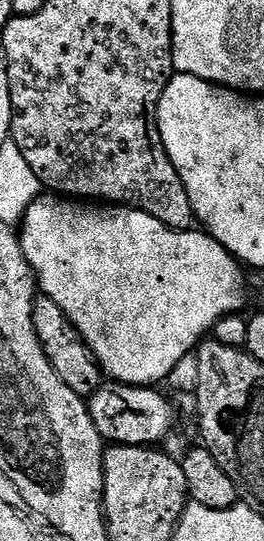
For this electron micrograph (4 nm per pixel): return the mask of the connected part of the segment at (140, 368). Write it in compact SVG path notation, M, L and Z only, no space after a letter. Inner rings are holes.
M43 193L31 202L29 209L23 214L18 237L29 265L35 270L38 290L53 301L57 301L61 309L65 309L65 317L73 321L73 325L87 343L88 349L95 354L95 359L102 367L104 376L110 377L116 383L132 383L135 387L150 387L159 385L162 379L163 382L170 380L177 361L192 354L199 344L214 332L219 319L224 315L242 312L244 310L242 307L247 303L247 279L243 276L244 268L234 255L228 253L216 239L211 238L202 230L173 231L144 211L120 209L115 205L96 205L91 201L72 201L70 198L60 197L55 193Z

